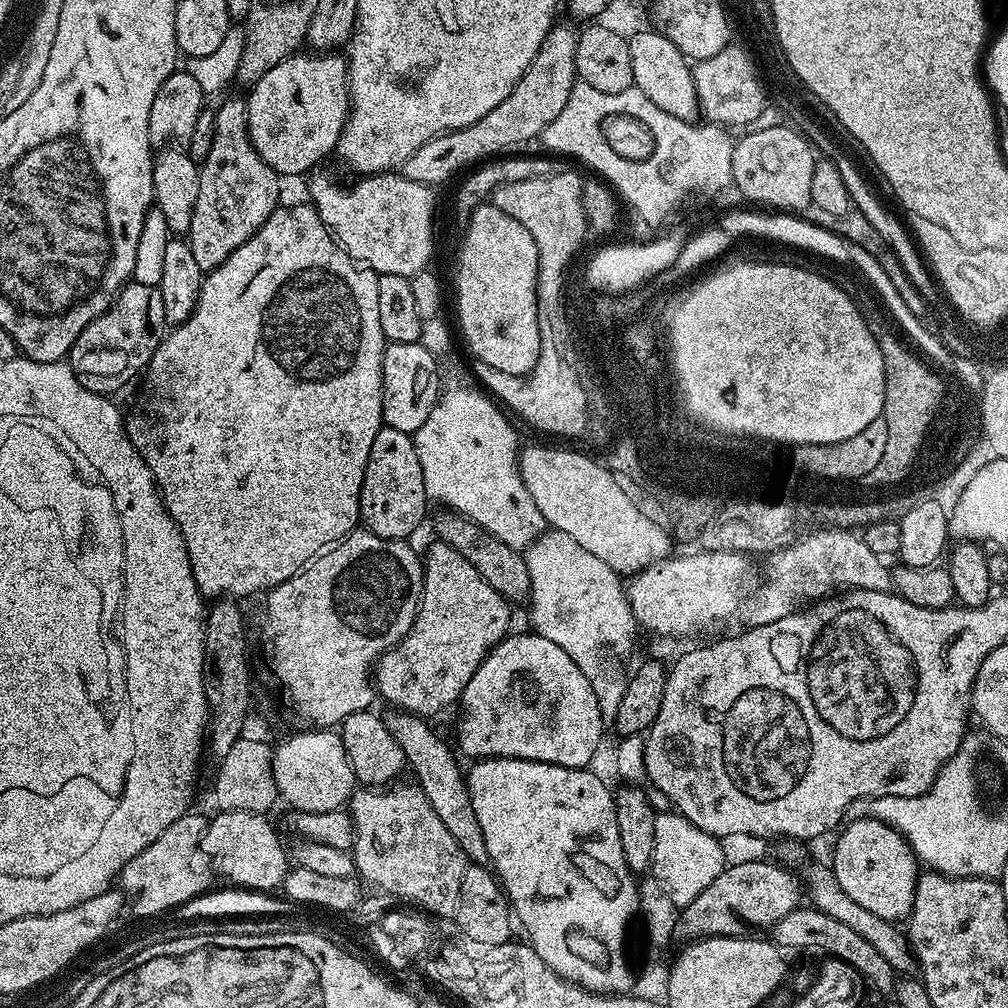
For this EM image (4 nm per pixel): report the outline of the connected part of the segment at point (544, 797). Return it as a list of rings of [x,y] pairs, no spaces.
[[[494,758],[478,760],[466,772],[470,802],[474,806],[474,814],[478,818],[478,826],[482,826],[482,838],[486,838],[486,850],[491,867],[498,877],[507,896],[515,919],[524,923],[528,931],[527,943],[564,980],[585,988],[588,992],[601,994],[628,994],[632,992],[634,968],[628,965],[628,956],[624,953],[624,935],[628,932],[628,923],[638,912],[638,880],[626,866],[626,858],[622,858],[622,842],[618,838],[618,818],[613,789],[607,788],[588,768],[563,768],[557,764],[543,764],[537,760],[511,760],[510,758]]]

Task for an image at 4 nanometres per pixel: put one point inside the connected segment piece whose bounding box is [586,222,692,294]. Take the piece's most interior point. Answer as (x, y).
(617, 268)

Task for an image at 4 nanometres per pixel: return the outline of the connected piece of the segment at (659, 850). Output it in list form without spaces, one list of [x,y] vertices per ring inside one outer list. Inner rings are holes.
[[[674,810],[659,811],[654,822],[654,854],[651,875],[671,902],[681,908],[689,905],[726,867],[728,858],[719,837],[706,834]]]

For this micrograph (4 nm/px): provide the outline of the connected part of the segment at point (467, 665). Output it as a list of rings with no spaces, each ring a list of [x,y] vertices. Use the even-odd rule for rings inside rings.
[[[433,542],[422,556],[424,562],[424,585],[420,595],[420,605],[414,622],[404,639],[398,641],[388,652],[380,655],[374,665],[374,688],[386,703],[401,712],[413,712],[415,716],[432,718],[435,712],[448,708],[459,701],[466,682],[474,678],[474,670],[491,654],[495,644],[509,635],[512,612],[509,601],[504,599],[454,546]]]

